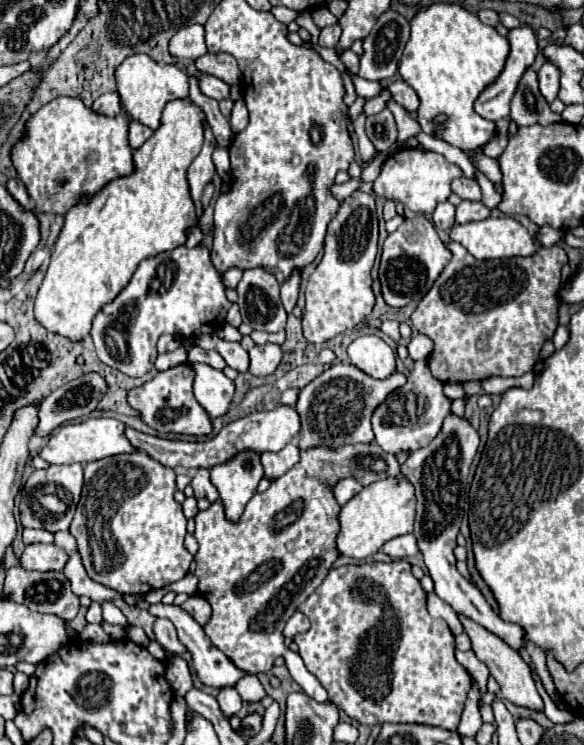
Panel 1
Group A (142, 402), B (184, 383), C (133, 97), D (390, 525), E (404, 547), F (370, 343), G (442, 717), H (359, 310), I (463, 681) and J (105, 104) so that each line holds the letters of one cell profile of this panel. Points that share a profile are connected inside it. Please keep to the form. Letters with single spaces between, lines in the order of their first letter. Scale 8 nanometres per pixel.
A B
C
D
E
F
G I
H
J

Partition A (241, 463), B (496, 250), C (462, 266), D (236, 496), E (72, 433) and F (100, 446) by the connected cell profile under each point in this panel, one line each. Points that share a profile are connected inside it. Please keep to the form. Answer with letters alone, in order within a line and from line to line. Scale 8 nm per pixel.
A D
B
C
E F

